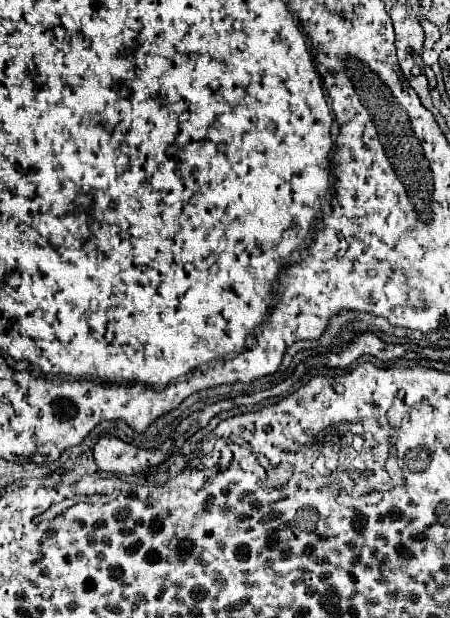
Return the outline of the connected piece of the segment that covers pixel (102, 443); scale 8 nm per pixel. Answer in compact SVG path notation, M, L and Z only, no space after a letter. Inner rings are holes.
M102 437L94 447L94 461L106 473L144 477L150 467L166 461L170 447L172 447L172 437L160 449L154 451L132 447L116 437Z

